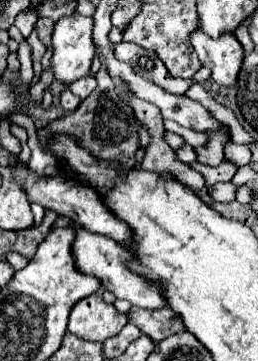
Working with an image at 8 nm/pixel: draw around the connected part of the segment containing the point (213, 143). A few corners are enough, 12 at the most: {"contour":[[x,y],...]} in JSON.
{"contour":[[218,134],[206,146],[196,148],[198,160],[218,166],[224,160],[224,146]]}

